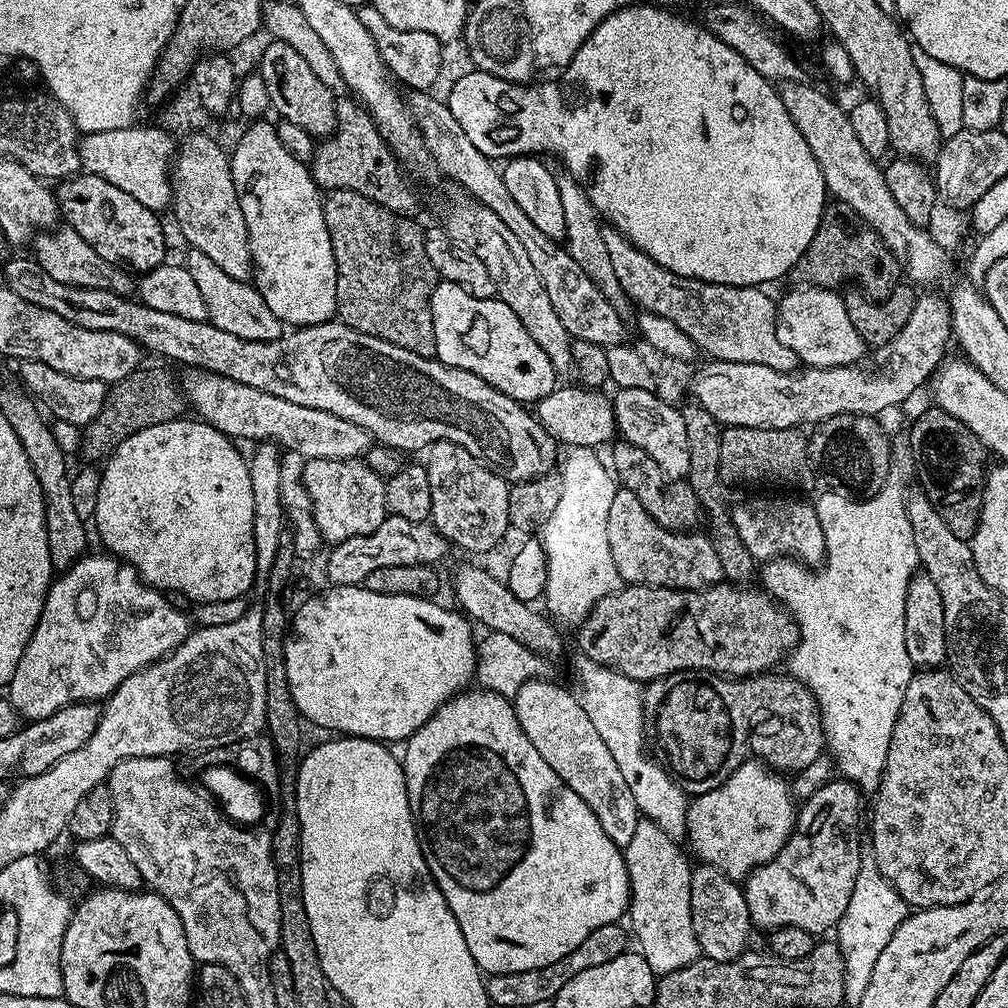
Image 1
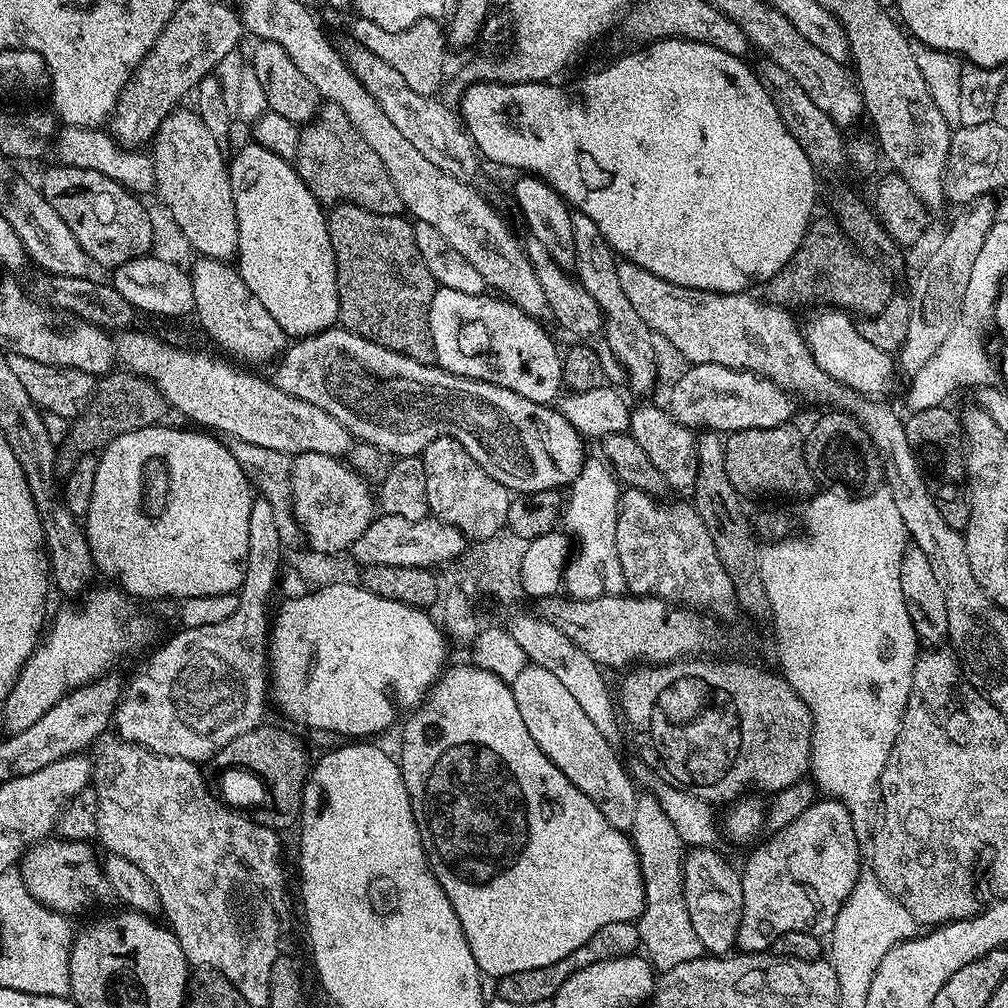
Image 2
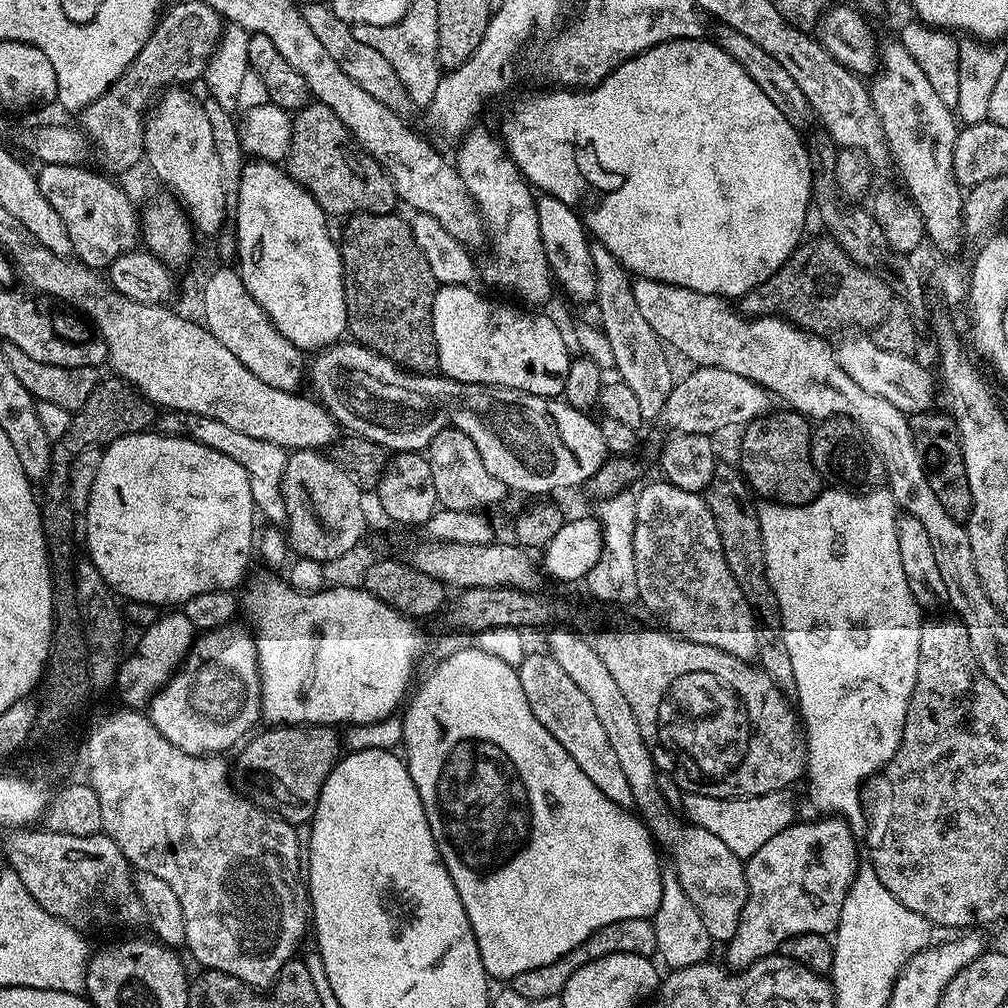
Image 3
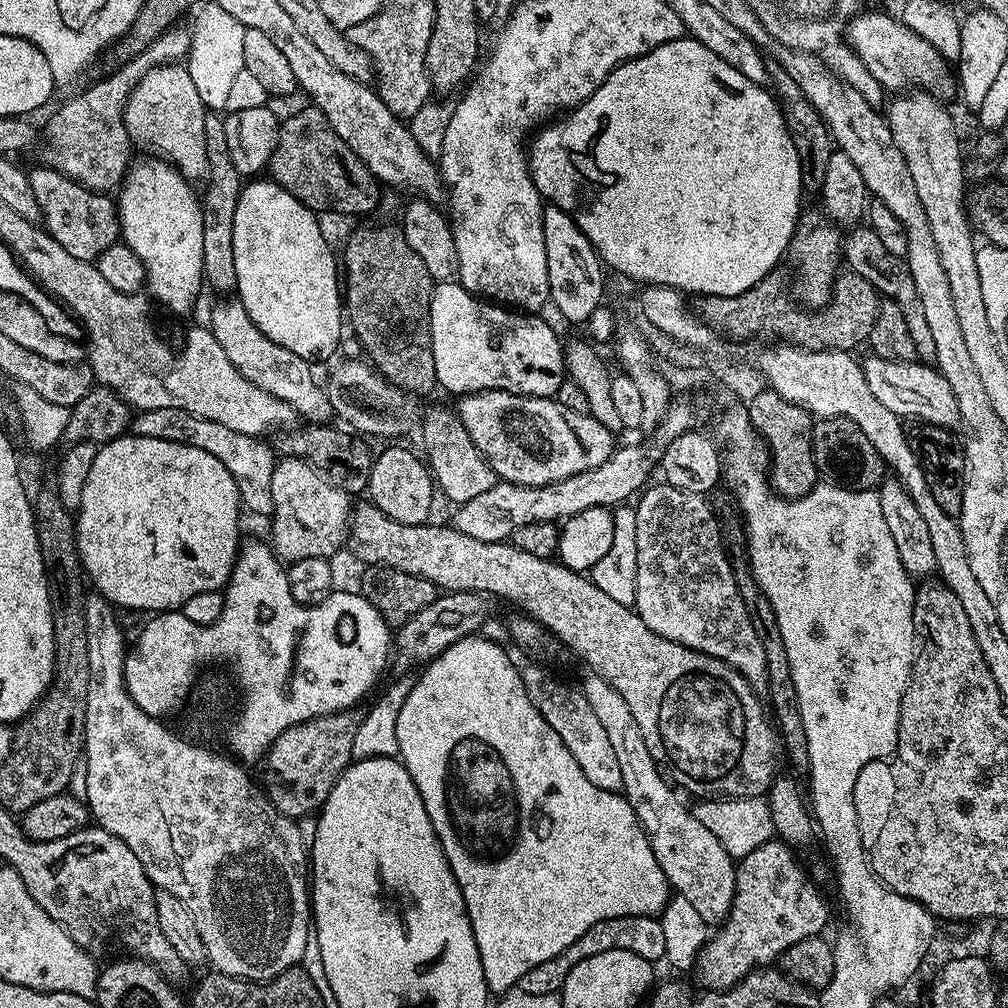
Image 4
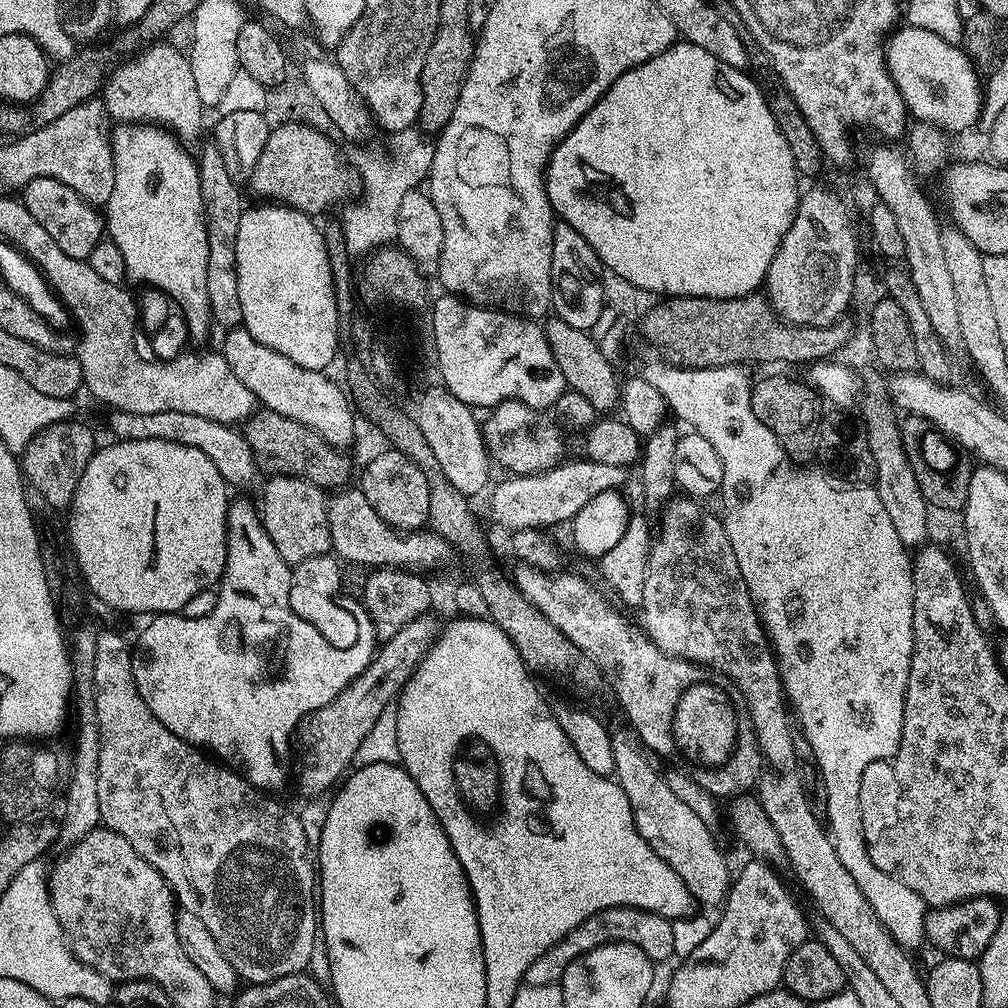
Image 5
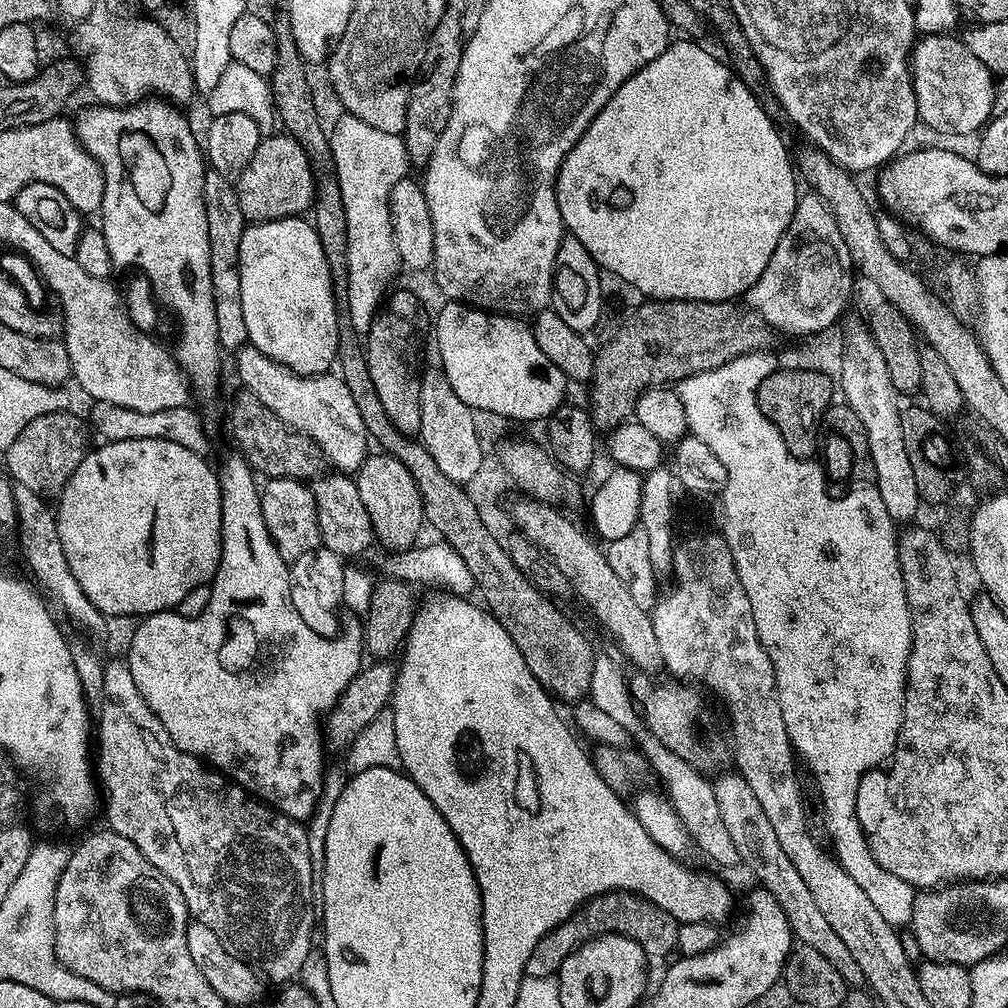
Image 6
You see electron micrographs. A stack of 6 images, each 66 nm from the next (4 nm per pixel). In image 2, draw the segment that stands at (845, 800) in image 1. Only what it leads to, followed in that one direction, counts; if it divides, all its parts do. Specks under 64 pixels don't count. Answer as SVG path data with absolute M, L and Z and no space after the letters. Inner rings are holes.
M818 798L810 810L798 814L794 822L775 829L765 844L754 849L740 872L742 882L742 922L738 926L736 948L741 953L769 951L779 935L790 931L824 938L829 935L838 918L838 910L850 898L862 867L862 840L856 837L857 821L840 800Z

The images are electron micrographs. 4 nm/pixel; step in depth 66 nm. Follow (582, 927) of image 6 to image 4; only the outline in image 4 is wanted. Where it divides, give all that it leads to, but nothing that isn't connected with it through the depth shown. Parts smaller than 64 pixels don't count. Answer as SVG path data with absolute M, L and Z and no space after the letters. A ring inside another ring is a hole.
M620 916L616 920L598 922L590 926L590 930L586 930L586 934L578 938L578 942L570 942L570 946L566 946L562 954L554 954L554 958L550 958L550 962L542 962L542 966L534 966L534 970L530 970L522 977L518 987L526 994L557 994L566 982L566 974L570 974L570 970L574 970L578 962L615 948L630 950L653 962L663 961L666 938L662 935L659 919L651 916Z

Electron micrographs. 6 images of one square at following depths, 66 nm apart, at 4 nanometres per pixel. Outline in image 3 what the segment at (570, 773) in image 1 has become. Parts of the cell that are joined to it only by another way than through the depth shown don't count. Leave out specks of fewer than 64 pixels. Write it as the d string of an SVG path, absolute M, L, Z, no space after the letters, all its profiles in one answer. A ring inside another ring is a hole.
M546 652L527 653L520 665L517 665L519 686L526 695L527 705L536 720L546 728L547 732L562 746L578 764L579 769L593 782L594 786L621 808L631 807L634 802L630 784L626 782L614 748L606 736L602 722L590 706L586 694L578 689L573 681L564 673L562 666L554 661Z

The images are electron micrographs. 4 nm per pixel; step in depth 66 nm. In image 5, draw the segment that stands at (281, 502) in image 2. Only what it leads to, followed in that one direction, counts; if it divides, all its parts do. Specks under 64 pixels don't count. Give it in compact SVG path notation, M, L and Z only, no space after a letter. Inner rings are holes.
M158 410L158 414L134 414L133 412L109 411L108 428L116 440L165 440L178 442L182 446L194 446L202 450L206 458L218 466L222 478L233 489L244 488L258 476L256 459L246 442L243 431L233 425L201 418L198 414L182 414L182 410Z

